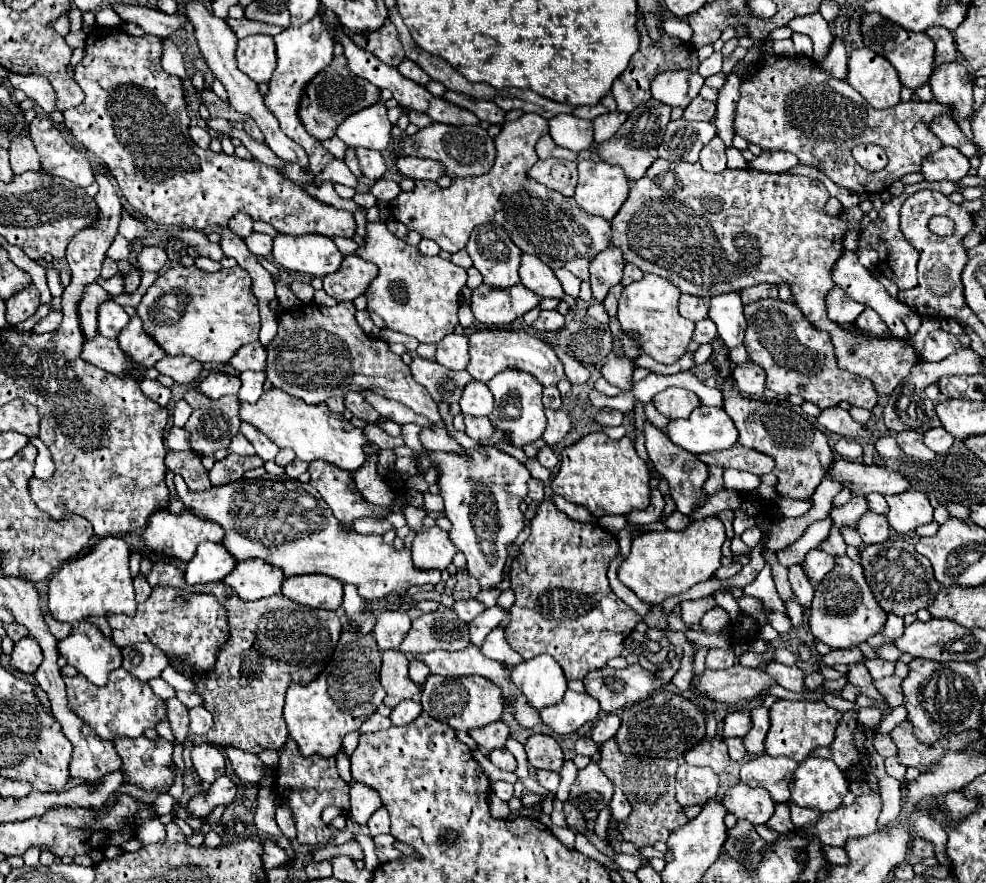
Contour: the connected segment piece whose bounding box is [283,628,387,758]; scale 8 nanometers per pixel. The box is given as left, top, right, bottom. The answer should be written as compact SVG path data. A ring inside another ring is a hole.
M345 628L339 640L339 648L333 654L331 664L319 674L311 684L291 684L285 696L285 722L289 736L297 742L299 752L303 756L319 754L323 758L331 758L341 750L343 736L361 728L361 724L377 712L379 704L387 696L383 686L379 684L377 672L381 668L381 654L377 650L377 642L369 634L369 638L361 638L353 628Z

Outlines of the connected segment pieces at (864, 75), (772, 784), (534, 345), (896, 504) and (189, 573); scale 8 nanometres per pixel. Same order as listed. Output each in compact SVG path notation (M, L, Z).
M869 48L853 50L849 56L847 82L873 106L891 108L899 102L901 82L891 62Z
M761 754L751 758L741 766L741 782L747 786L761 786L771 794L773 802L787 802L789 800L789 784L793 780L793 772L797 762L787 756L769 756Z
M481 330L471 334L469 338L469 354L471 362L467 364L467 372L473 374L475 380L489 382L495 374L517 368L533 374L543 386L557 386L557 382L565 376L563 364L557 354L539 338L523 332L523 330Z
M905 490L895 496L885 498L889 504L889 526L897 534L911 534L917 526L929 524L933 520L933 508L929 498L917 490Z
M203 542L201 546L197 546L195 556L187 562L183 580L191 586L221 580L225 574L229 574L229 570L233 570L233 566L233 558L225 554L225 548L221 544Z

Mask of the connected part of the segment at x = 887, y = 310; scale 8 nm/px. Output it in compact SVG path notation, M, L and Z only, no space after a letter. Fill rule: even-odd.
M845 250L845 252L841 254L841 258L835 262L835 266L833 266L833 270L831 270L831 280L835 282L835 286L839 286L839 288L841 288L847 296L851 296L853 300L857 300L857 302L861 302L861 304L877 310L877 314L879 314L879 316L883 318L883 322L889 326L891 334L897 334L899 338L901 338L901 336L907 338L907 330L905 330L901 318L905 318L905 314L913 314L913 310L907 308L907 306L905 306L903 302L899 302L897 298L891 298L891 296L885 292L885 288L883 288L877 280L871 278L869 270L859 264L855 250Z

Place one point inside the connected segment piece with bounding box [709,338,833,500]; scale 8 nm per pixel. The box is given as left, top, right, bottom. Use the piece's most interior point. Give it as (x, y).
(802, 455)

